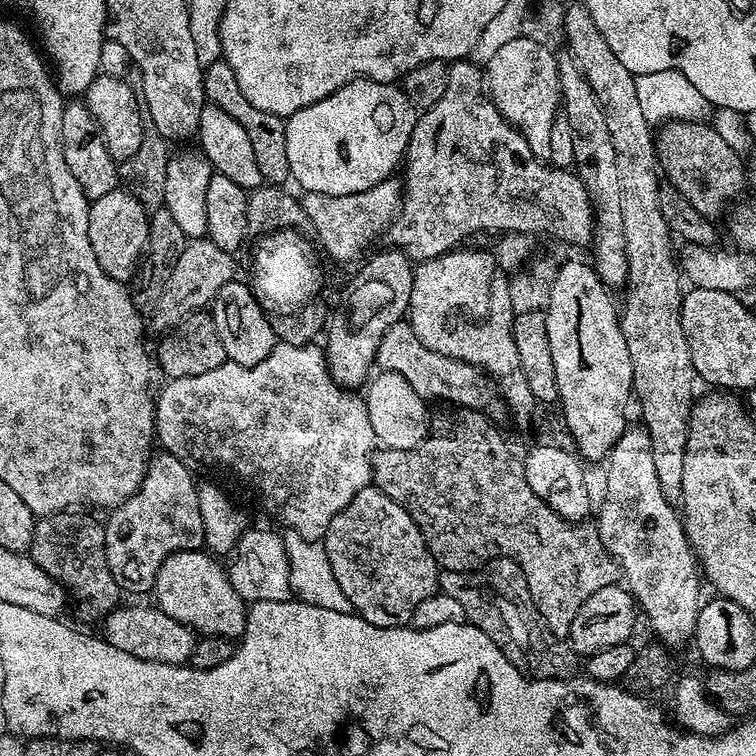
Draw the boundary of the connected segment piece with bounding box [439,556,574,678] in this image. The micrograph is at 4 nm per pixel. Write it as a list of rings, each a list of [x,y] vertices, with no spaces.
[[[497,556],[495,560],[488,560],[471,572],[441,571],[439,591],[445,592],[450,598],[458,598],[458,602],[462,602],[465,621],[482,630],[482,634],[486,634],[516,668],[556,668],[557,677],[568,678],[573,675],[573,653],[569,645],[558,642],[546,626],[542,614],[530,598],[526,578],[518,562]]]

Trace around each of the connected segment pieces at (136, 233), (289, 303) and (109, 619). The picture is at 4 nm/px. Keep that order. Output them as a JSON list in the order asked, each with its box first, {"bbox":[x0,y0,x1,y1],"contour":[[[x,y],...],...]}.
[{"bbox":[88,186,149,285],"contour":[[[117,186],[110,194],[102,194],[102,198],[91,201],[88,205],[88,221],[90,222],[90,246],[94,249],[94,258],[98,258],[98,266],[110,274],[119,284],[127,285],[131,276],[137,275],[144,250],[148,246],[149,209],[138,202],[123,187]]]},{"bbox":[250,231,322,314],"contour":[[[276,231],[261,236],[250,256],[250,278],[252,292],[267,314],[280,309],[281,313],[298,310],[303,303],[317,299],[316,290],[322,284],[321,255],[315,243],[298,235],[296,231]]]},{"bbox":[102,604,198,665],"contour":[[[136,604],[133,608],[115,607],[103,618],[102,625],[103,638],[110,646],[118,646],[118,650],[126,650],[126,654],[134,654],[134,658],[157,660],[163,664],[187,665],[198,639],[197,633],[178,622],[178,618],[170,618],[162,609],[147,608],[144,604]]]}]

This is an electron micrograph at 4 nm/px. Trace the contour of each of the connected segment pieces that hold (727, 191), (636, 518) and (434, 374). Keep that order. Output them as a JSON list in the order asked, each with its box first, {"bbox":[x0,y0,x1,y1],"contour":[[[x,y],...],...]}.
[{"bbox":[655,120,746,218],"contour":[[[674,120],[665,123],[655,133],[656,159],[658,168],[666,177],[667,183],[687,198],[690,206],[698,210],[698,214],[709,218],[723,217],[729,207],[728,199],[736,196],[746,188],[746,164],[743,164],[741,153],[732,149],[719,135],[718,130],[712,128],[711,123],[694,120]]]},{"bbox":[594,427,702,649],"contour":[[[625,427],[622,438],[606,457],[607,464],[604,501],[599,501],[600,517],[594,520],[602,546],[620,563],[623,583],[639,611],[647,616],[655,639],[665,649],[680,648],[696,634],[696,619],[702,607],[702,572],[684,533],[683,519],[658,486],[648,429]]]},{"bbox":[376,322,498,410],"contour":[[[406,322],[390,326],[380,339],[376,351],[377,369],[402,374],[410,386],[426,402],[432,400],[449,400],[452,406],[488,410],[495,400],[498,400],[498,389],[491,379],[473,364],[462,362],[458,358],[446,358],[446,354],[434,354],[434,350],[426,350],[422,342],[413,334],[412,328]]]}]

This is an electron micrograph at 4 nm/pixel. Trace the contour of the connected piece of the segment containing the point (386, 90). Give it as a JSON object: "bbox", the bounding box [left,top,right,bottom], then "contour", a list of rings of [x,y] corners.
{"bbox":[286,80,417,194],"contour":[[[351,80],[334,94],[298,110],[287,117],[286,158],[290,161],[290,177],[301,184],[304,192],[318,194],[358,194],[370,190],[378,182],[389,179],[401,167],[408,151],[410,134],[416,125],[417,109],[408,101],[403,87],[383,80]]]}

